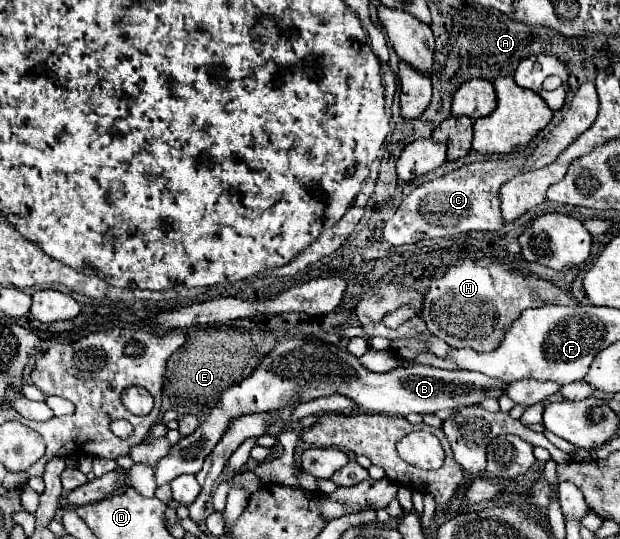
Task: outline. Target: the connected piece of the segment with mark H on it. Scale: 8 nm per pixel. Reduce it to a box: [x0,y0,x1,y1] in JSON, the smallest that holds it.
[420,258,576,352]

